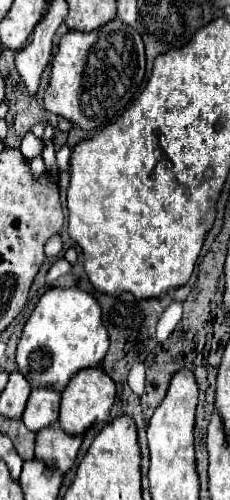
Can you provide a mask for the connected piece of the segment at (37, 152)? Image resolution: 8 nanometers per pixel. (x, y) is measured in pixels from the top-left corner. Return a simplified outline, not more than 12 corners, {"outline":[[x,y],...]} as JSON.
{"outline":[[32,132],[20,145],[29,161],[42,156],[44,144]]}

